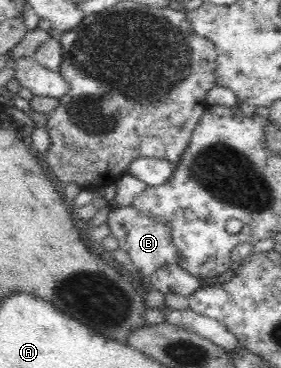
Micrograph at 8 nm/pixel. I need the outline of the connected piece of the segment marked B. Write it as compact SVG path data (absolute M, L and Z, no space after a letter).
M133 206L111 210L105 224L110 229L110 235L117 239L118 247L128 252L129 257L145 277L152 275L162 265L176 264L178 261L178 250L172 244L169 228L162 223L155 223L150 217L141 215Z

